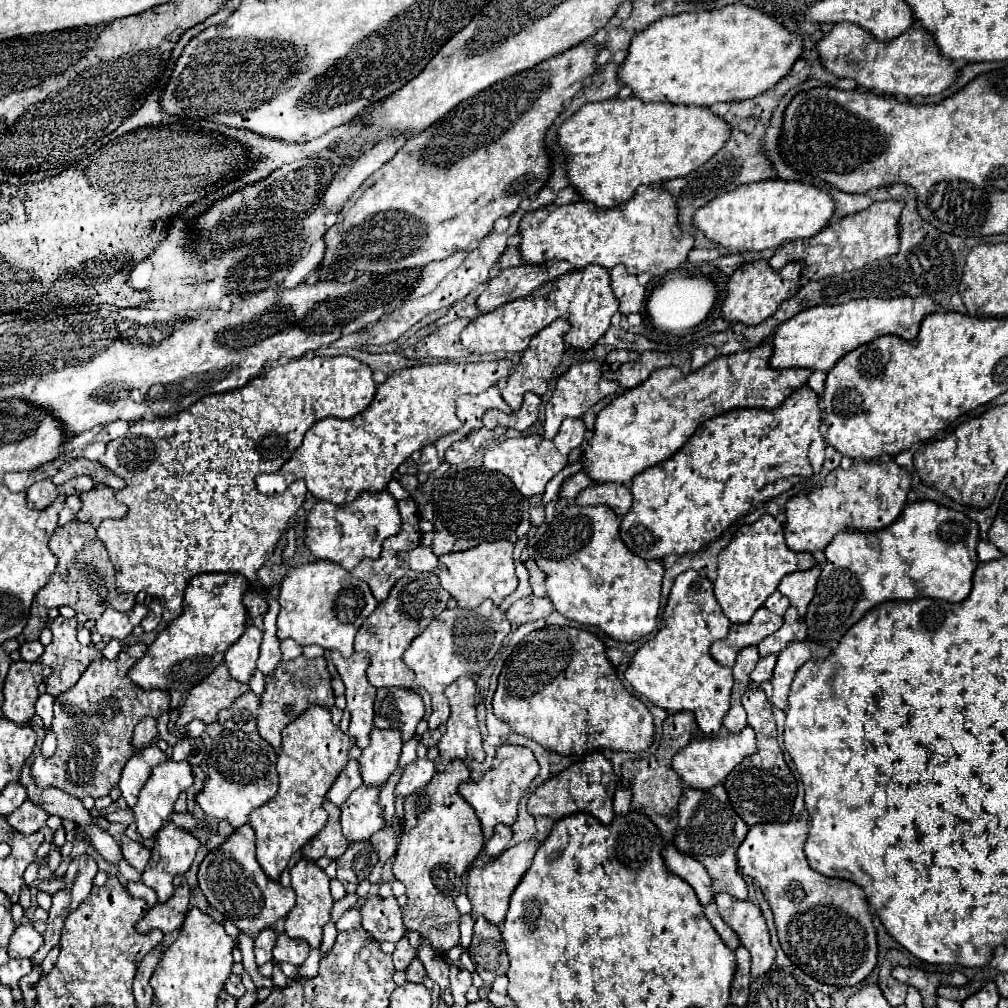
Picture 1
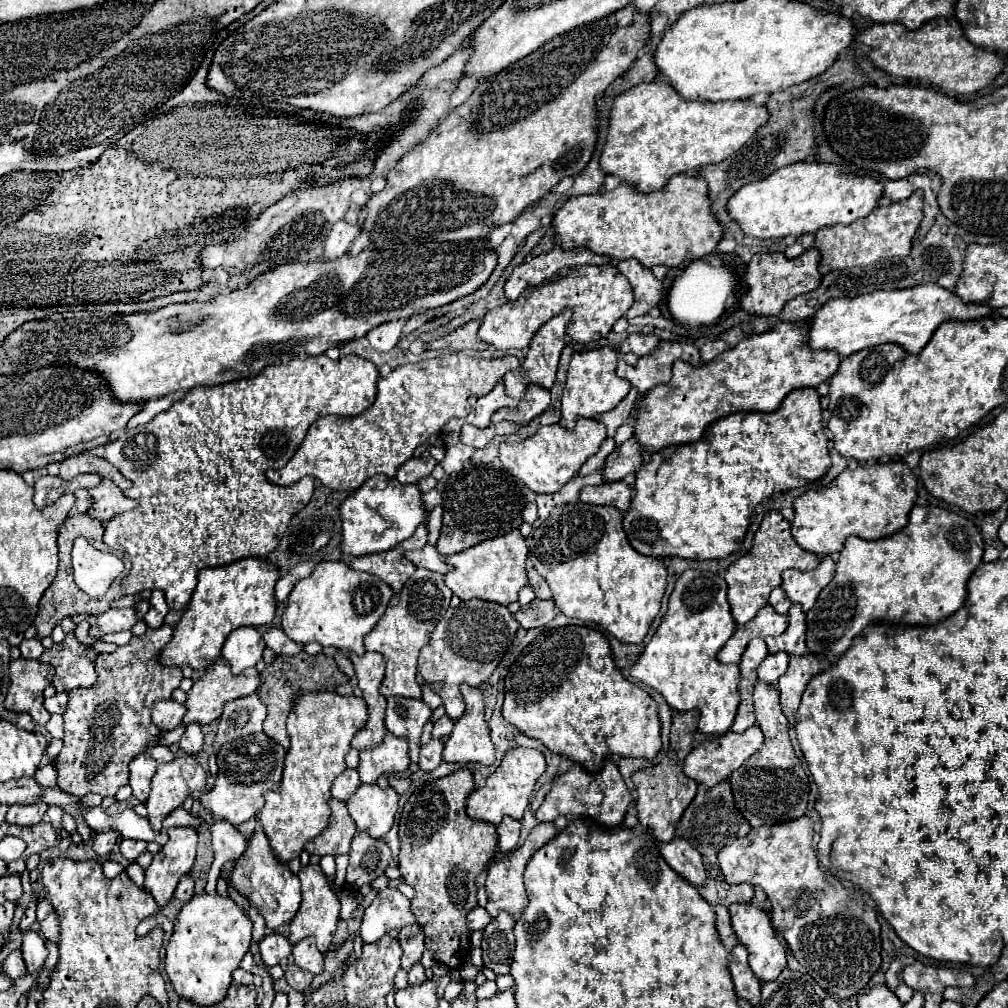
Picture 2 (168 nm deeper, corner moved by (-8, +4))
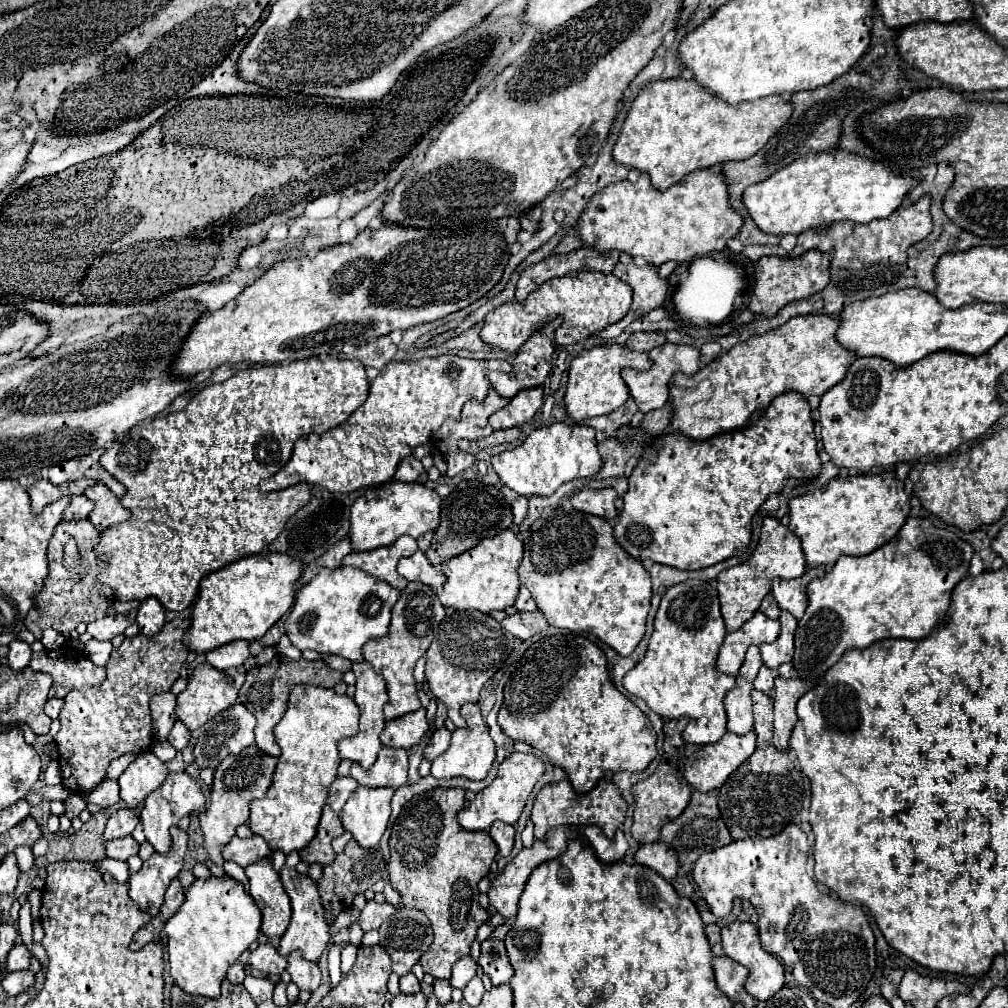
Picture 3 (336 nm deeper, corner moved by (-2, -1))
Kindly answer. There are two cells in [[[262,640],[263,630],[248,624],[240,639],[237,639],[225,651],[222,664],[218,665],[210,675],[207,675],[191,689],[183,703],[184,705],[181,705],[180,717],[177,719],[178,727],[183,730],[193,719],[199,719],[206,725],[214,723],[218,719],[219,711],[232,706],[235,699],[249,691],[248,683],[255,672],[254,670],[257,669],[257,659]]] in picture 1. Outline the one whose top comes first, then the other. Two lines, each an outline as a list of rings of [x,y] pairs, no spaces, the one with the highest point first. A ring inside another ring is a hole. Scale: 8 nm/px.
[[[248,624],[246,630],[233,645],[225,651],[223,662],[228,667],[232,678],[240,683],[249,683],[254,670],[257,669],[257,659],[263,640],[263,630]]]
[[[222,662],[191,689],[184,705],[181,705],[177,726],[183,730],[193,719],[199,719],[206,725],[214,723],[219,711],[232,706],[235,699],[249,691],[248,686],[232,678]]]

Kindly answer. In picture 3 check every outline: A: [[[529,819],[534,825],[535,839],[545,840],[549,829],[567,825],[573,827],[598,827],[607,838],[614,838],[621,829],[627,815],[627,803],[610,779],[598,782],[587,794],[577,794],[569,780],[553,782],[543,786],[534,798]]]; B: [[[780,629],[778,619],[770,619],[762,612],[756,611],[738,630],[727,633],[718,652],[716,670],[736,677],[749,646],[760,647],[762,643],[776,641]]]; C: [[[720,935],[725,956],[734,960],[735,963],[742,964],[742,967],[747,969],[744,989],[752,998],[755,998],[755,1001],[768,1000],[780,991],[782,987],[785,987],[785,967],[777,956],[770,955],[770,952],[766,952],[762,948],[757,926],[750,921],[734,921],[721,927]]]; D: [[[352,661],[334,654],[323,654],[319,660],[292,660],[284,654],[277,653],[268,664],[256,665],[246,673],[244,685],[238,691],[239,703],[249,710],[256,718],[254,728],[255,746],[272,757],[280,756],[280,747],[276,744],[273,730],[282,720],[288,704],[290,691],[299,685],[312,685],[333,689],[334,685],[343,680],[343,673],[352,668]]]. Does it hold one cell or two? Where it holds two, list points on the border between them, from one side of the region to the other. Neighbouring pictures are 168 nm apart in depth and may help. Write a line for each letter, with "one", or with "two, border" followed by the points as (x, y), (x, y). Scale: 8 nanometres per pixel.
A: one
B: one
C: one
D: two, border (320, 659), (334, 669), (343, 672)

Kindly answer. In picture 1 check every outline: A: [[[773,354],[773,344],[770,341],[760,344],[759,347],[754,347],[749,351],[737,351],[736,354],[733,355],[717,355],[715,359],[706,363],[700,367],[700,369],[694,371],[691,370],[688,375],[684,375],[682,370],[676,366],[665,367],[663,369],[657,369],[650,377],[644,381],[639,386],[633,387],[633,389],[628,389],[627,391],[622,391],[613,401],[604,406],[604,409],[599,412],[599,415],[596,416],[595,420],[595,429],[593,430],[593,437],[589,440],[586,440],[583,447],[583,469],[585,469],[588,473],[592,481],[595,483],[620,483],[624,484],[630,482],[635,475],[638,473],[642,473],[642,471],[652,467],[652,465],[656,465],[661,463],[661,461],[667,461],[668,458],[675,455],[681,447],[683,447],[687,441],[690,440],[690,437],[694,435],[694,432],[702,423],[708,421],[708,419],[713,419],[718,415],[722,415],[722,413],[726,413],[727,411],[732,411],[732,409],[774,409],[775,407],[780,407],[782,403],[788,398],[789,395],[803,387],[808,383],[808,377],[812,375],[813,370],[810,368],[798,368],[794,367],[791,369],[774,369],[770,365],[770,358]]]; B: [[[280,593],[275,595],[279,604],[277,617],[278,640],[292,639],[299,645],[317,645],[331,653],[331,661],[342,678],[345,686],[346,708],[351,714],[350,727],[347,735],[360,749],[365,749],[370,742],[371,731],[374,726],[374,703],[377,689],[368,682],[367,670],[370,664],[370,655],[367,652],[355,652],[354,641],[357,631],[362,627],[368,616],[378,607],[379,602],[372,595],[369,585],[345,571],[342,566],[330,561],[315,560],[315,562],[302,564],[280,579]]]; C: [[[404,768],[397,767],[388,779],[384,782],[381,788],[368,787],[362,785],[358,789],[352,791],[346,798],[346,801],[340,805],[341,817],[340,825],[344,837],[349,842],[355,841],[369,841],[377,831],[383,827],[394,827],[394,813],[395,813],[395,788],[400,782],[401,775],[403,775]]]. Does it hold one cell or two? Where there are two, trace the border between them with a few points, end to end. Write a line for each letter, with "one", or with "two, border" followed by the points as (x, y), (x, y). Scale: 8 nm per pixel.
A: one
B: two, border (330, 652), (336, 649), (344, 657), (354, 652)
C: two, border (380, 788), (378, 790), (377, 802), (383, 813), (384, 826)

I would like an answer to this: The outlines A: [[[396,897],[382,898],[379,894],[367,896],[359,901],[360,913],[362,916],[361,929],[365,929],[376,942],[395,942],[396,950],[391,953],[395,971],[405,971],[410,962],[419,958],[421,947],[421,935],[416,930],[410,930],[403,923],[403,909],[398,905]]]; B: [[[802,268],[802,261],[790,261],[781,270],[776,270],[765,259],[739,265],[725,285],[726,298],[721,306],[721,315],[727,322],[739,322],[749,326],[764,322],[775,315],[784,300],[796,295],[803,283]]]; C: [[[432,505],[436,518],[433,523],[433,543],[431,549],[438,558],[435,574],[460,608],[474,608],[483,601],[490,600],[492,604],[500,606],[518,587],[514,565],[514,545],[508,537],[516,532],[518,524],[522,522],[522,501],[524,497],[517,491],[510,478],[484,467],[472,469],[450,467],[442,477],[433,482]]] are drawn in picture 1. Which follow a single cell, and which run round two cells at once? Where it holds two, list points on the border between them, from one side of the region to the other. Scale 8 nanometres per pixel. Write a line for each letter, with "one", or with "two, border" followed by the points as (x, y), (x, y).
A: two, border (395, 942), (405, 937), (414, 951), (415, 957)
B: one
C: two, border (507, 540), (483, 541), (470, 548), (448, 552), (439, 558)

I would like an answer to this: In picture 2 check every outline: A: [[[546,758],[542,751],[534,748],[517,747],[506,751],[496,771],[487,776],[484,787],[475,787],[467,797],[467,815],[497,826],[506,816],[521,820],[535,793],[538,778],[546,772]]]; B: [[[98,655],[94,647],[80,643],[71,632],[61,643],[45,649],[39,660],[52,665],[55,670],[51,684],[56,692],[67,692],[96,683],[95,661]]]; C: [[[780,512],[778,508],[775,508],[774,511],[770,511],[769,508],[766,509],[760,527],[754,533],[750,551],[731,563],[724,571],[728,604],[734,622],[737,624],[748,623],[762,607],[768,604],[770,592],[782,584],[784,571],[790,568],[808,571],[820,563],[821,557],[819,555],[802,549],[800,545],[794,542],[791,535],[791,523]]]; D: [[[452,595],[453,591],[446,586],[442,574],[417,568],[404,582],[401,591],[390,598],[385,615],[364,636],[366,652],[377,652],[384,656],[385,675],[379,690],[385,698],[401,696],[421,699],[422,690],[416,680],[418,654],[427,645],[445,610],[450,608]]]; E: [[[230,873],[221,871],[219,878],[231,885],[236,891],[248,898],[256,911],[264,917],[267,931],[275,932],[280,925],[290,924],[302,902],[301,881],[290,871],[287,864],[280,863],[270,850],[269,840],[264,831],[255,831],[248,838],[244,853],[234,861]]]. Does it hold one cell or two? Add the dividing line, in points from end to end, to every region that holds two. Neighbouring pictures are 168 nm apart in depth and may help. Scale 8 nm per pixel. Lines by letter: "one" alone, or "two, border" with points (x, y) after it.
A: one
B: one
C: one
D: one
E: one

